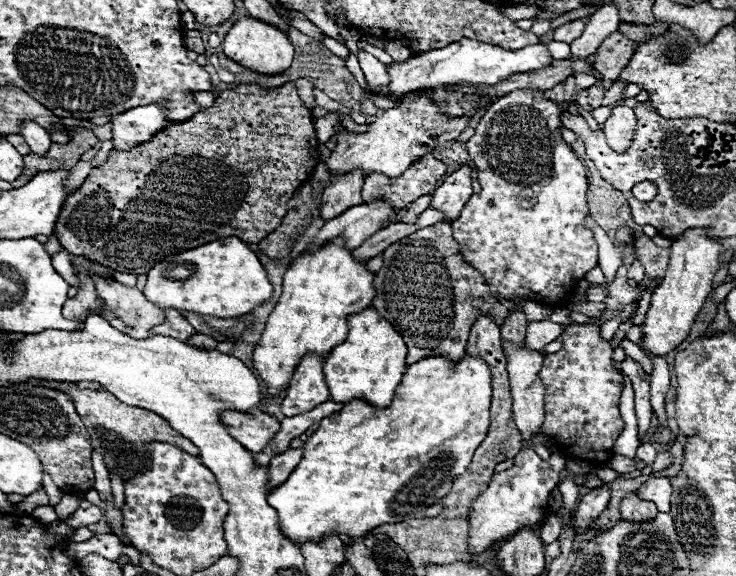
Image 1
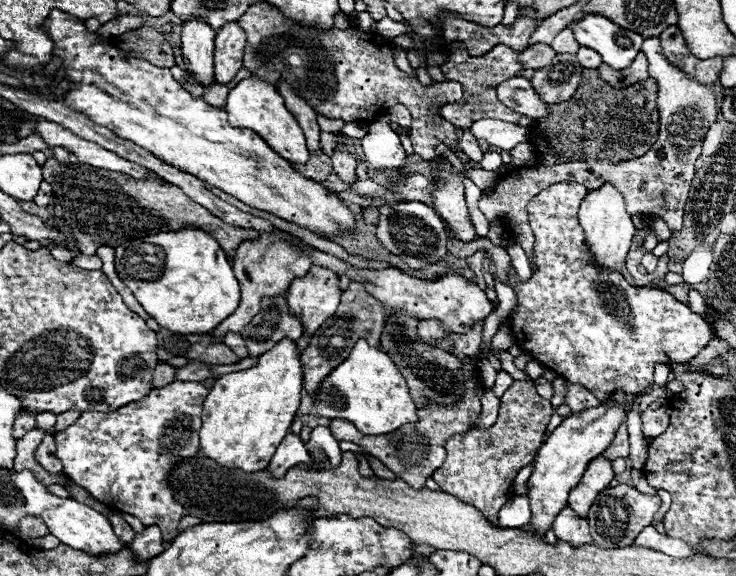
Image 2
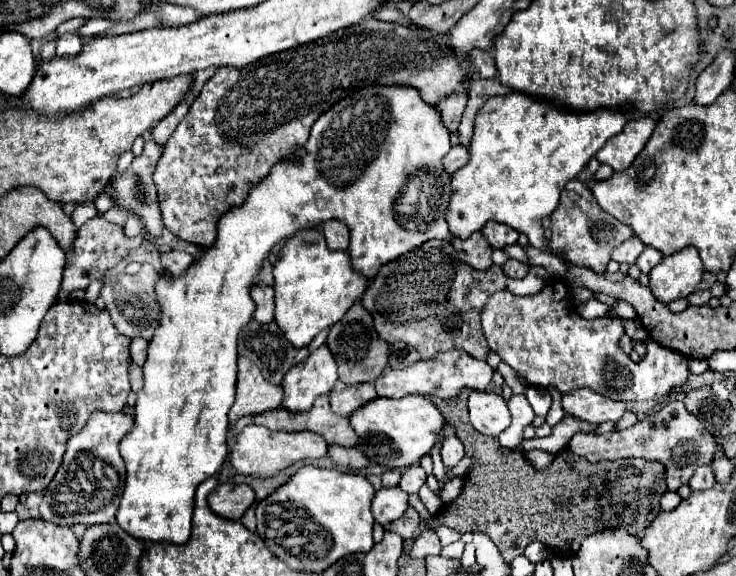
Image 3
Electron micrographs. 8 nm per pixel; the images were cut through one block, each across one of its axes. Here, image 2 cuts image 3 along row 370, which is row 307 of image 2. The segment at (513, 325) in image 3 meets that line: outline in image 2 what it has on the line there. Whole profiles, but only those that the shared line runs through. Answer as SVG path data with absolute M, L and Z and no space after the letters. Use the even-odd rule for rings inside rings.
M576 182L552 184L540 194L536 194L528 204L530 226L534 230L534 264L536 270L528 282L518 282L516 272L510 270L510 280L518 294L518 306L510 314L510 328L514 332L518 348L532 354L546 368L554 370L562 378L586 386L600 402L608 402L614 392L622 390L626 398L626 408L654 386L654 366L674 364L692 360L712 338L712 328L702 316L694 314L686 304L674 300L662 290L662 324L650 330L648 338L648 286L634 288L622 274L600 270L592 264L588 246L584 244L584 230L578 224L578 208L588 190Z

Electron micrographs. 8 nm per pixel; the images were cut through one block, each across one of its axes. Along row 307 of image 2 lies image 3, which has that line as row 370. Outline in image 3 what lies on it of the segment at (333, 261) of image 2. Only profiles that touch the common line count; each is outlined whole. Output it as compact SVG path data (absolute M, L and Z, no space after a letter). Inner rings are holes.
M448 350L440 352L430 360L418 360L406 368L386 368L376 378L376 392L378 396L388 398L400 398L406 394L422 394L422 396L438 396L438 398L454 398L460 394L462 388L474 388L474 390L486 390L486 386L492 380L492 368L474 356L470 356L464 350Z

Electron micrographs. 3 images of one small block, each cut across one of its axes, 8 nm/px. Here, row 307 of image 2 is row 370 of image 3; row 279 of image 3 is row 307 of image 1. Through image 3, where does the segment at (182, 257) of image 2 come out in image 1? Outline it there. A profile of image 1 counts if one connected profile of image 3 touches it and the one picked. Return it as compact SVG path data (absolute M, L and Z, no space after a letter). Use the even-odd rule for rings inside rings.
M236 236L186 250L148 272L144 296L158 308L188 310L214 318L238 318L262 306L272 296L272 284L258 256ZM372 306L348 316L348 336L324 360L324 376L334 402L366 400L372 406L388 406L406 372L406 344L402 336Z

